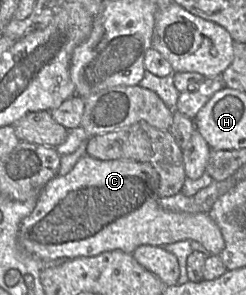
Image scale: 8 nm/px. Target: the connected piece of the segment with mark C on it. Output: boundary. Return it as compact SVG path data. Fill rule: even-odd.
M85 154L68 174L57 175L44 186L33 211L21 222L18 242L27 253L43 260L96 256L111 250L132 253L141 245L164 246L186 239L198 241L211 255L219 255L225 241L209 213L163 208L159 204L159 182L158 173L149 163L131 159L100 160Z

